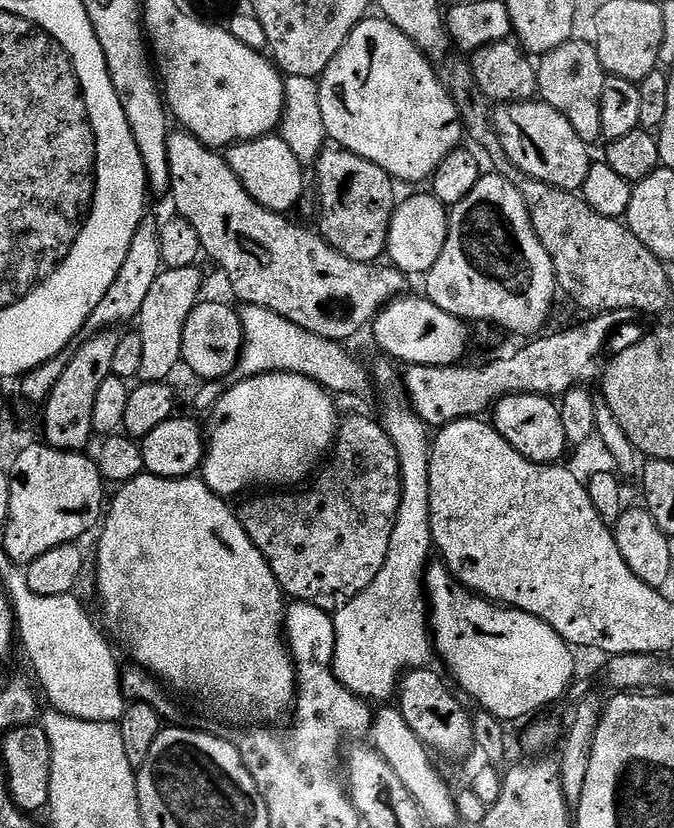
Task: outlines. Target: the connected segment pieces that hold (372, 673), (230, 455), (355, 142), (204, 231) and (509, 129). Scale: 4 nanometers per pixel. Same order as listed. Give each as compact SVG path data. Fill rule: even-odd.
M391 363L380 364L374 368L374 384L377 389L388 392L384 396L384 417L382 423L394 450L398 452L400 463L400 482L402 494L398 514L394 522L394 530L390 534L390 550L386 554L386 562L382 562L382 570L362 594L358 594L350 602L337 608L332 616L336 645L332 659L332 673L338 682L369 702L388 702L397 695L401 679L405 672L418 668L428 668L434 660L434 641L430 635L430 620L426 615L426 596L422 585L426 580L426 569L433 555L432 527L430 526L430 429L418 418L418 414L402 399L402 384L398 379L398 372L391 368Z
M267 372L266 374L262 374L261 376L252 376L249 380L237 379L235 383L236 385L234 385L233 388L229 390L229 392L228 389L221 391L218 402L214 405L211 412L207 413L206 416L206 420L208 420L208 428L206 424L206 447L204 449L204 463L202 465L202 479L205 486L207 486L207 488L209 488L209 490L211 490L214 495L221 498L229 498L228 496L236 496L239 494L239 492L244 492L247 490L247 488L254 487L255 484L296 484L299 482L299 480L306 479L308 475L310 475L309 477L311 477L313 475L312 467L314 467L315 464L323 458L323 456L325 459L326 453L333 447L338 431L338 415L336 416L336 404L334 401L332 401L335 400L333 393L329 392L327 388L323 388L323 386L321 386L321 384L319 384L318 382L314 382L313 380L311 380L310 378L306 378L302 374L290 374L289 372Z
M365 18L350 33L342 46L342 50L338 50L338 54L334 54L334 62L330 62L330 66L326 66L324 75L319 77L320 104L327 139L333 145L346 149L347 152L353 152L362 158L366 158L374 166L382 166L382 170L386 170L386 174L391 176L393 181L401 182L400 180L405 180L408 184L416 184L419 180L427 181L435 174L435 170L442 160L452 151L459 149L462 141L465 139L464 127L461 124L459 110L455 108L451 94L445 87L443 79L438 75L433 61L429 60L424 53L420 52L418 46L414 46L414 42L410 42L410 38L406 38L406 34L402 34L402 30L398 30L398 26L394 26L389 20L383 18L372 19Z
M176 130L169 135L167 160L171 174L169 193L175 213L192 224L198 234L201 251L206 256L208 254L228 276L239 303L262 306L319 337L346 342L365 325L367 327L389 301L409 291L409 277L398 269L388 264L354 262L334 250L319 233L296 226L288 220L289 217L267 211L254 202L244 184L230 170L227 159L187 132Z
M543 102L502 104L491 113L502 149L511 163L529 180L541 180L562 191L579 193L586 182L590 163L589 145L574 134L574 126Z

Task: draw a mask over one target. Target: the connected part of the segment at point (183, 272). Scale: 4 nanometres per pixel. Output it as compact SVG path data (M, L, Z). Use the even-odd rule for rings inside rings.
M193 266L184 269L167 269L150 286L150 294L146 294L146 302L142 302L142 310L138 317L138 331L142 338L142 366L139 379L143 383L164 382L168 375L182 364L182 334L186 330L186 322L196 308L200 299L200 283L202 272Z

